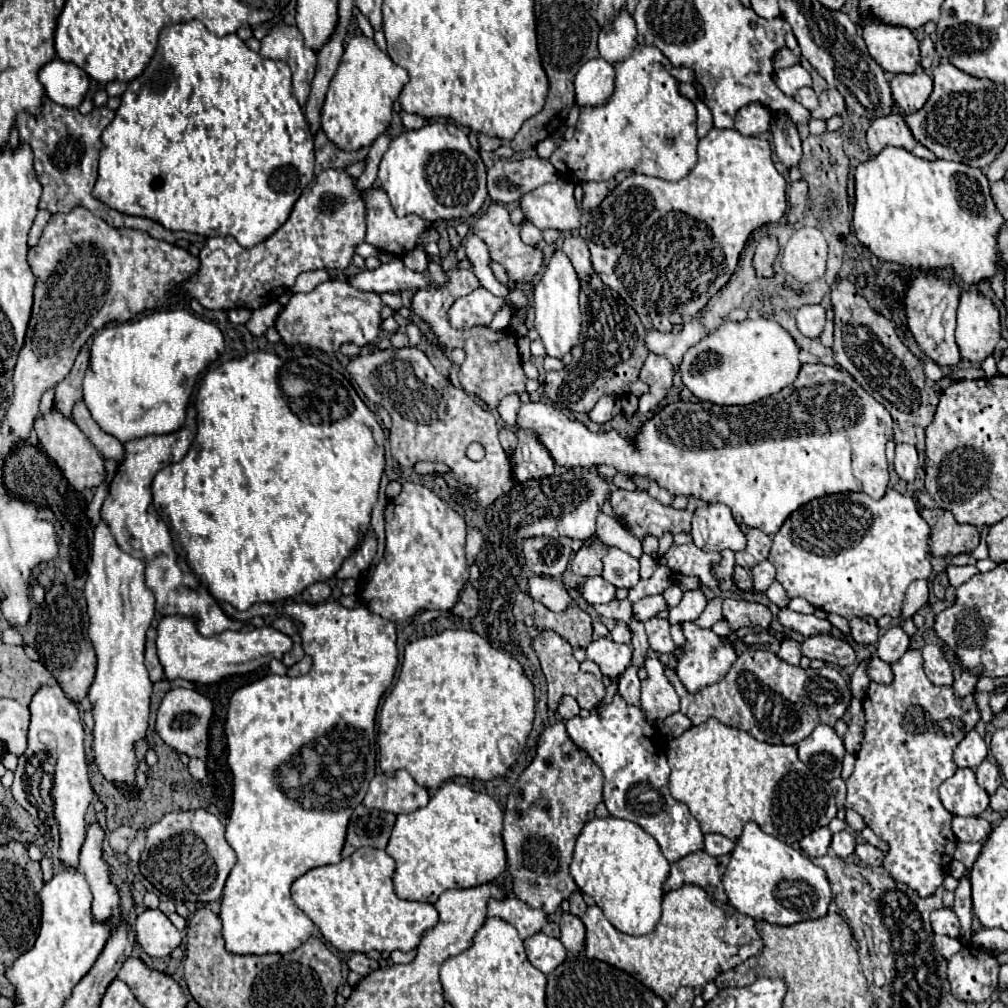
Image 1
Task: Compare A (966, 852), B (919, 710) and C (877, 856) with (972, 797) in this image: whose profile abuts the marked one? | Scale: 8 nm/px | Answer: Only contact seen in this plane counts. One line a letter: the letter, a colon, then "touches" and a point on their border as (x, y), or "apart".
A: apart
B: touches (939, 796)
C: apart

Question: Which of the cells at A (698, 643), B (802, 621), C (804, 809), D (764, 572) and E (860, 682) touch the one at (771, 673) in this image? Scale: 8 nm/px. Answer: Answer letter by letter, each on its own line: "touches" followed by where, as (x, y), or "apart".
A: touches (705, 686)
B: apart
C: touches (745, 731)
D: apart
E: touches (850, 689)

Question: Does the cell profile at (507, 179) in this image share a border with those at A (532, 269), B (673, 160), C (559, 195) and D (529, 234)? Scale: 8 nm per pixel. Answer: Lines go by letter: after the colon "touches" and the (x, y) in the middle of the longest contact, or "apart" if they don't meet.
A: touches (499, 203)
B: touches (554, 167)
C: touches (538, 186)
D: apart

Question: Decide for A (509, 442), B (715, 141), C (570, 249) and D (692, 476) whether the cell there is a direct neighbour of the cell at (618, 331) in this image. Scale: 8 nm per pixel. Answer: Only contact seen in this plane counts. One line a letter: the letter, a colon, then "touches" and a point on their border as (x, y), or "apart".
A: apart
B: touches (619, 295)
C: touches (588, 279)
D: touches (555, 406)

